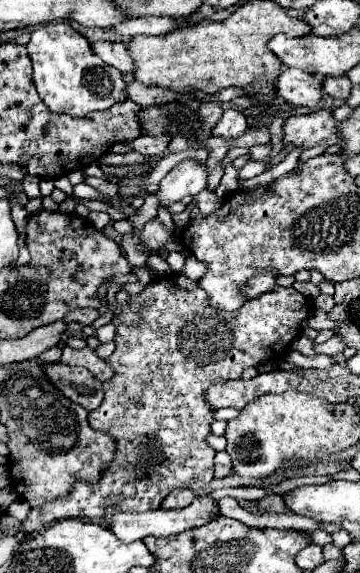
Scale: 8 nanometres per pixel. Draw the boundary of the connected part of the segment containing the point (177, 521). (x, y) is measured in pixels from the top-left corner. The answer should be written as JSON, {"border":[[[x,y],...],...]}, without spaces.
{"border":[[[198,496],[196,502],[192,502],[190,506],[182,508],[182,510],[154,510],[154,512],[144,512],[144,514],[126,514],[126,512],[114,512],[112,508],[106,510],[106,516],[102,518],[102,524],[110,526],[112,532],[126,544],[130,542],[136,542],[136,540],[142,540],[146,536],[174,536],[174,534],[180,534],[184,530],[194,530],[196,526],[204,524],[204,522],[210,522],[212,518],[218,518],[220,516],[220,506],[216,500],[212,500],[210,496]]]}

